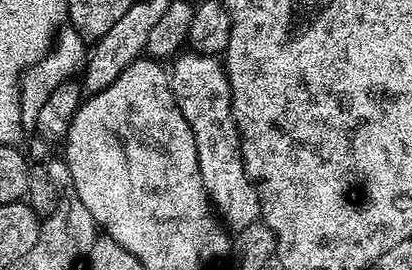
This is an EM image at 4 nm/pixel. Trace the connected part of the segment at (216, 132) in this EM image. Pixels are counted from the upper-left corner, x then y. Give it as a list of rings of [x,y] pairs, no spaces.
[[[182,51],[169,62],[168,76],[180,115],[184,115],[192,131],[202,186],[213,208],[231,230],[237,231],[255,224],[260,217],[258,190],[242,166],[238,130],[230,118],[230,84],[223,62],[209,53]]]

